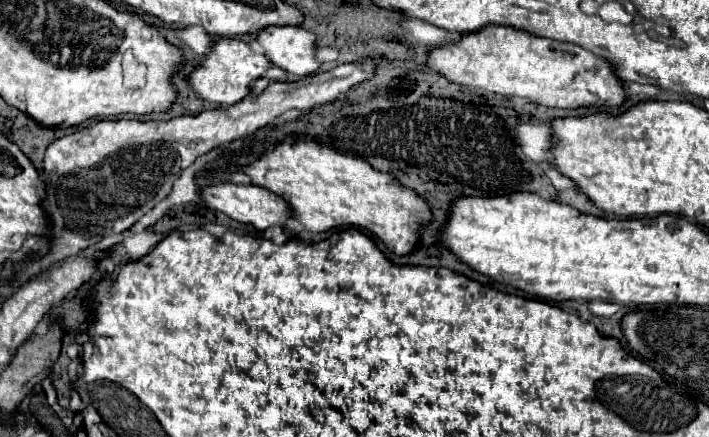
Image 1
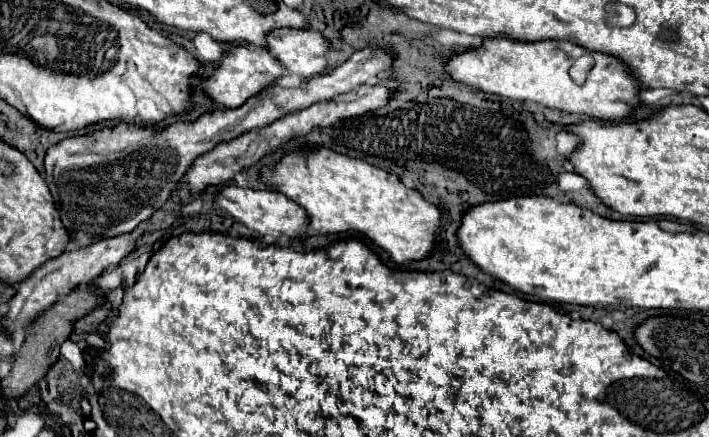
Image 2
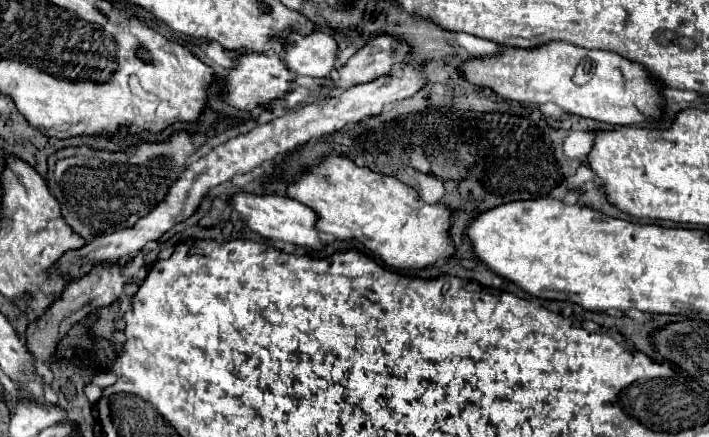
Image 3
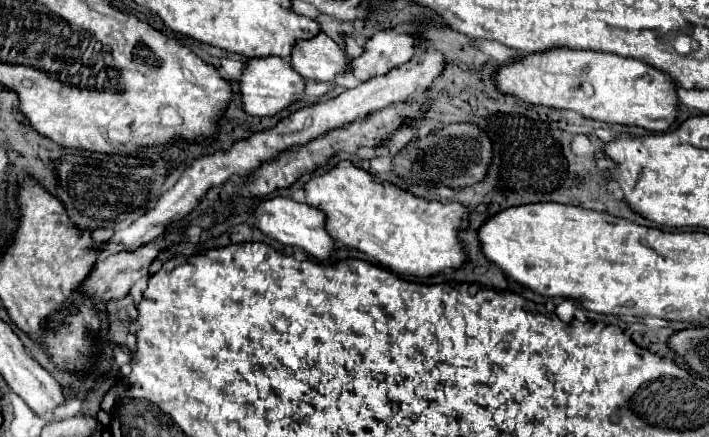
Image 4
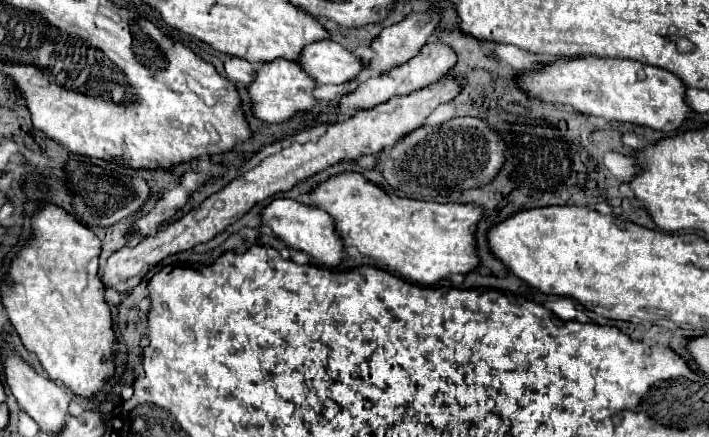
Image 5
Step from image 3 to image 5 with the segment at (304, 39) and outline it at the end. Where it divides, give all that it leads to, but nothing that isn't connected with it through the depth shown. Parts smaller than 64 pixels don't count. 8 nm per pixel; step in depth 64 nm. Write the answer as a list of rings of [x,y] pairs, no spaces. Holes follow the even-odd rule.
[[[332,40],[308,44],[296,62],[318,84],[344,84],[362,70],[362,60]]]

